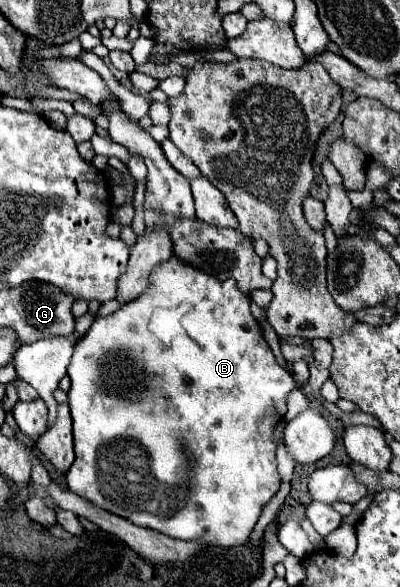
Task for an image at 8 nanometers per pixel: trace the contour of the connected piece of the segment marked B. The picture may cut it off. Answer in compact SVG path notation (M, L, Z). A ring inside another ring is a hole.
M175 257L161 263L153 277L149 279L149 287L133 301L123 305L119 311L97 317L91 329L83 335L83 339L75 345L75 353L67 375L71 377L69 389L69 407L73 417L73 435L75 435L75 463L67 473L67 487L83 499L119 515L131 519L139 527L155 529L167 537L181 541L197 541L213 547L233 547L241 545L249 539L261 509L269 503L269 499L279 491L281 475L277 471L275 457L275 437L273 431L277 423L287 413L287 395L297 387L293 377L277 363L271 347L267 345L263 331L249 309L249 295L239 291L236 281L228 279L219 281L213 275L207 275L195 267L189 267Z

